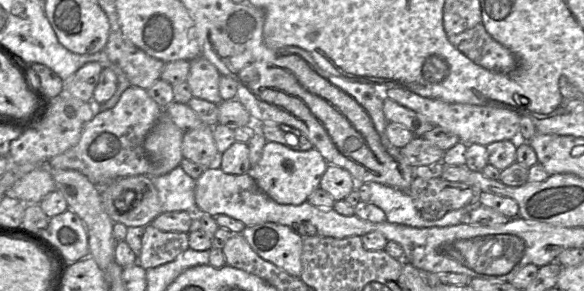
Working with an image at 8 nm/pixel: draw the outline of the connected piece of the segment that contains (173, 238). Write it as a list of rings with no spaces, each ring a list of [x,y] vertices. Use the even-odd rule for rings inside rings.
[[[148,224],[144,227],[142,248],[137,261],[147,270],[173,261],[188,248],[188,233],[163,232]]]

